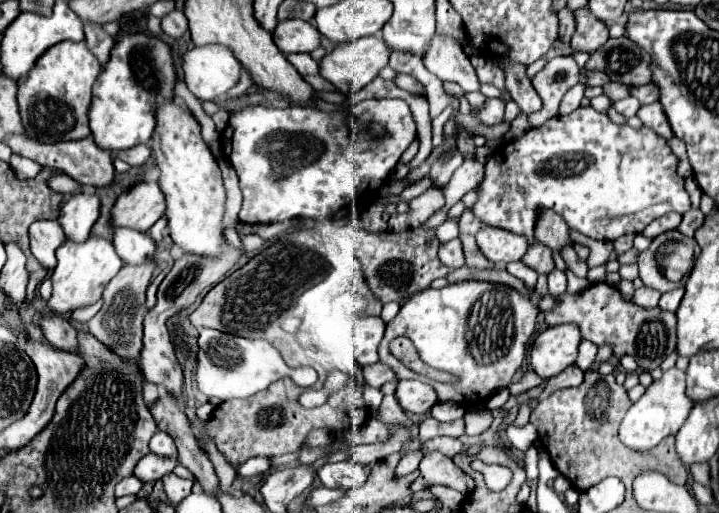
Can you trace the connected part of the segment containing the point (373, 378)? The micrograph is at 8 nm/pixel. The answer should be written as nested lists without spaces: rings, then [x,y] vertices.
[[[381,362],[363,368],[363,376],[365,376],[367,384],[373,388],[381,388],[387,382],[399,382],[395,372],[391,372],[391,368],[387,368],[387,364],[381,364]]]

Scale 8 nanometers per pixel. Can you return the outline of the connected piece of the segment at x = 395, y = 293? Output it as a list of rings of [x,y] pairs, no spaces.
[[[405,230],[405,232],[377,232],[365,236],[361,248],[357,250],[357,256],[363,266],[365,280],[371,288],[371,292],[383,302],[399,302],[403,304],[409,300],[415,292],[425,290],[435,278],[443,278],[449,274],[447,266],[441,266],[437,258],[439,242],[435,238],[433,230]]]

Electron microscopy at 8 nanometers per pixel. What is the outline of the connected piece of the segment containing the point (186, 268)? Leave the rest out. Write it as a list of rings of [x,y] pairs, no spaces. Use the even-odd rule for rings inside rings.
[[[229,244],[223,248],[223,254],[219,258],[201,258],[201,256],[193,256],[193,254],[183,254],[179,260],[175,260],[171,272],[161,282],[159,292],[157,292],[157,304],[145,316],[145,336],[143,336],[143,348],[139,354],[141,370],[147,378],[147,382],[157,384],[169,396],[175,396],[175,400],[179,400],[179,402],[183,402],[183,372],[181,372],[181,366],[173,352],[173,344],[171,344],[171,338],[167,332],[167,320],[175,312],[181,312],[183,308],[191,306],[205,288],[213,288],[215,284],[219,284],[227,276],[227,272],[233,268],[233,264],[237,262],[239,256],[241,256],[241,252],[231,248]]]

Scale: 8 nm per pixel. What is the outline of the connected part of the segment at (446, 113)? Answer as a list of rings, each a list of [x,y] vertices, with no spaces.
[[[445,108],[435,120],[433,120],[433,146],[439,146],[443,140],[443,122],[451,116],[451,108]]]

